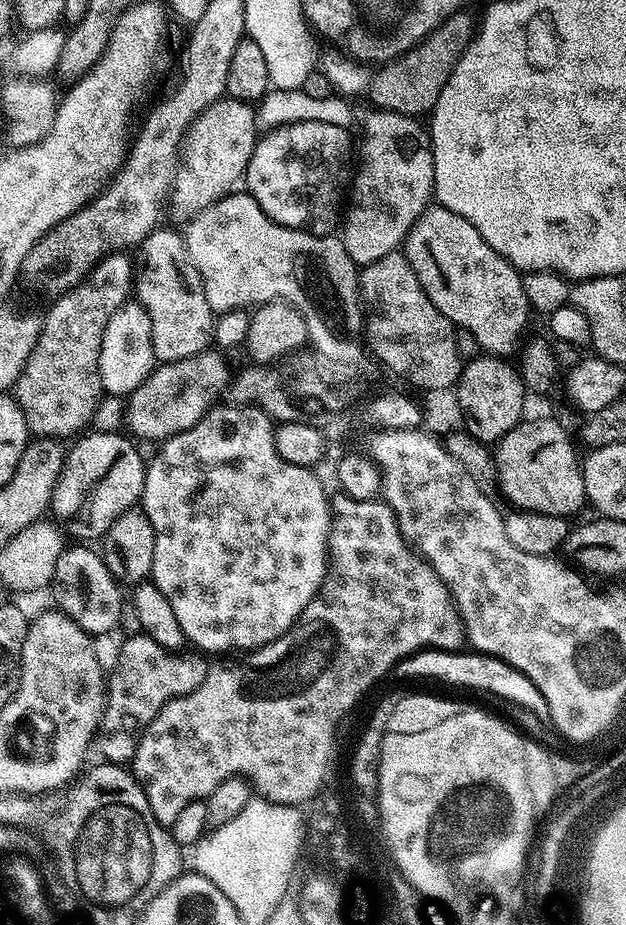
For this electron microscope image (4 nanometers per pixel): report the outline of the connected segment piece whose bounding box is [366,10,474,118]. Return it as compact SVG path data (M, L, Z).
M464 10L454 13L399 60L377 67L372 72L367 99L372 99L376 103L375 107L380 110L413 118L427 117L438 102L438 94L442 94L442 86L446 86L458 58L462 58L474 35L474 20L468 14Z

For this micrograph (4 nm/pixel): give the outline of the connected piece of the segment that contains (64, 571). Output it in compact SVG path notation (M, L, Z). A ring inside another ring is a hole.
M76 542L65 547L64 553L58 558L58 566L54 566L54 578L50 585L50 592L56 595L55 607L61 612L65 612L74 622L78 622L78 626L82 626L82 630L86 630L89 636L99 638L107 632L116 632L120 627L120 615L122 614L122 606L126 603L126 596L122 591L121 585L110 574L110 570L106 566L103 555L99 551L96 552L95 547L85 546L83 543Z

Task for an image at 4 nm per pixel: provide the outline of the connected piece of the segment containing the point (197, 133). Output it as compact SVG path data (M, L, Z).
M231 98L215 100L188 128L188 134L184 138L174 185L174 204L176 200L178 207L185 208L188 214L195 214L214 201L221 200L223 196L232 195L244 184L244 172L248 168L248 160L256 147L257 139L258 116L252 104L244 104Z

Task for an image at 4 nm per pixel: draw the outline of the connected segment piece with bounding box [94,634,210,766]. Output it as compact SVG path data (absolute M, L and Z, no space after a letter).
M143 634L130 636L121 641L120 649L116 652L116 665L110 668L106 676L106 703L100 726L96 729L94 748L95 751L97 748L104 755L101 757L107 763L124 766L134 758L134 754L138 750L140 735L146 730L146 726L150 726L150 722L154 722L158 710L162 710L162 706L166 706L166 702L188 696L194 690L198 690L198 686L202 686L202 682L206 678L210 664L209 661L204 661L207 659L200 654L184 656L185 654L169 652L167 648L158 646L158 642L154 642L154 638Z

